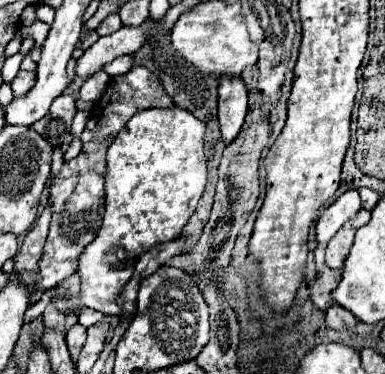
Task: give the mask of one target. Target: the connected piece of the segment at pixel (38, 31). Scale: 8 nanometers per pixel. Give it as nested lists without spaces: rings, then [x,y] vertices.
[[[35,21],[33,25],[21,27],[19,31],[31,31],[31,35],[33,35],[33,39],[35,39],[35,45],[43,45],[43,41],[45,41],[45,37],[47,37],[47,33],[49,33],[49,27],[47,27],[43,21]]]

